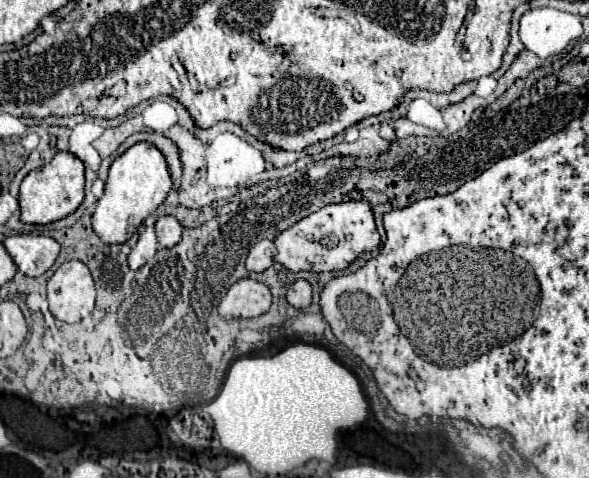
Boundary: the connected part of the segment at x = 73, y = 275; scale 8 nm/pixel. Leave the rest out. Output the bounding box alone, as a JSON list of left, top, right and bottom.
[47,259,95,323]

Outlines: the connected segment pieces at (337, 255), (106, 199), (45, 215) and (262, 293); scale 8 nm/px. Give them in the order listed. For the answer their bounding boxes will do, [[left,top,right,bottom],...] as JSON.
[[273,201,381,271],[93,141,171,245],[19,151,85,225],[219,279,271,319]]

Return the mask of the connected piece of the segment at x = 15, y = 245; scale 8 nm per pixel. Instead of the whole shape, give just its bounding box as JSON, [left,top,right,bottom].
[3,235,59,277]

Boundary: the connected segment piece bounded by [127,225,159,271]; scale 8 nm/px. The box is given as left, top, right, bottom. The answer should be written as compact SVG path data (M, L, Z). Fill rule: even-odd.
M145 225L141 229L141 235L139 235L139 241L137 245L131 249L129 253L129 267L133 271L137 271L139 267L143 267L155 253L159 251L159 243L157 243L157 237L155 237L155 229L151 225Z

